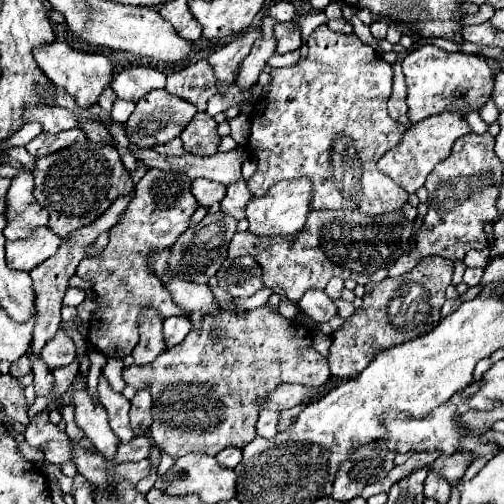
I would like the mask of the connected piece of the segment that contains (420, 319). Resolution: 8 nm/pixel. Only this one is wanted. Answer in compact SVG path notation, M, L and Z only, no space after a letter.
M425 257L409 273L383 279L375 285L365 285L363 305L345 319L345 325L333 335L329 347L329 367L333 377L359 375L377 355L377 351L405 343L413 337L429 333L441 321L441 307L445 303L445 289L453 277L453 261L443 257Z

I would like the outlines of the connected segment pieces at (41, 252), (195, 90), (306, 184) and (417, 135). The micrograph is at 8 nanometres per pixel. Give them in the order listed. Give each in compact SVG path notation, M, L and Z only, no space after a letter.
M49 227L33 229L31 237L27 239L7 241L7 265L11 265L11 269L31 271L33 267L55 255L59 243L59 237L55 237L55 233L51 233Z
M201 59L169 75L165 89L185 101L191 101L191 105L195 105L199 111L205 111L207 99L217 93L215 85L217 81L215 81L211 65L205 59Z
M281 181L273 185L263 197L251 197L245 205L245 217L249 221L249 233L261 235L291 235L297 233L305 225L305 217L309 213L309 197L311 197L311 181Z
M441 113L435 117L427 117L415 125L411 125L403 133L403 141L395 145L395 149L389 149L379 161L377 169L385 175L389 175L399 187L403 187L407 193L415 193L419 187L423 187L425 177L431 173L431 169L449 155L451 145L457 137L467 135L471 129L465 119L457 117L455 113Z

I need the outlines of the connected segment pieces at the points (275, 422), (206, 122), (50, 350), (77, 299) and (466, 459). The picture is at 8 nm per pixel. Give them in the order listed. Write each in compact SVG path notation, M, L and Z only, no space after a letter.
M263 409L259 413L259 421L257 421L257 435L261 435L261 437L275 437L277 427L279 427L279 419L281 419L281 411Z
M197 113L195 121L191 121L191 125L187 125L187 129L183 129L181 141L183 141L185 149L195 155L217 153L217 143L219 143L217 121L207 113Z
M59 331L41 351L41 359L47 363L49 371L55 371L57 367L65 367L75 359L75 345L71 337L65 335L65 331Z
M67 289L65 293L65 299L63 299L63 305L71 305L71 307L77 307L81 301L85 299L85 291L83 289Z
M455 453L449 457L439 457L431 467L435 467L437 473L443 473L443 477L447 477L447 481L451 483L451 481L457 481L463 477L463 473L471 461L473 461L473 457L469 453Z

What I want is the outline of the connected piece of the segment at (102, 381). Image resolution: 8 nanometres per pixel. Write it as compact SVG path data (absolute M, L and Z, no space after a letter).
M103 375L99 377L99 399L109 413L109 425L113 429L113 433L121 439L121 443L129 443L133 439L133 431L129 427L129 407L131 405L123 395L115 393L109 387L109 383Z

